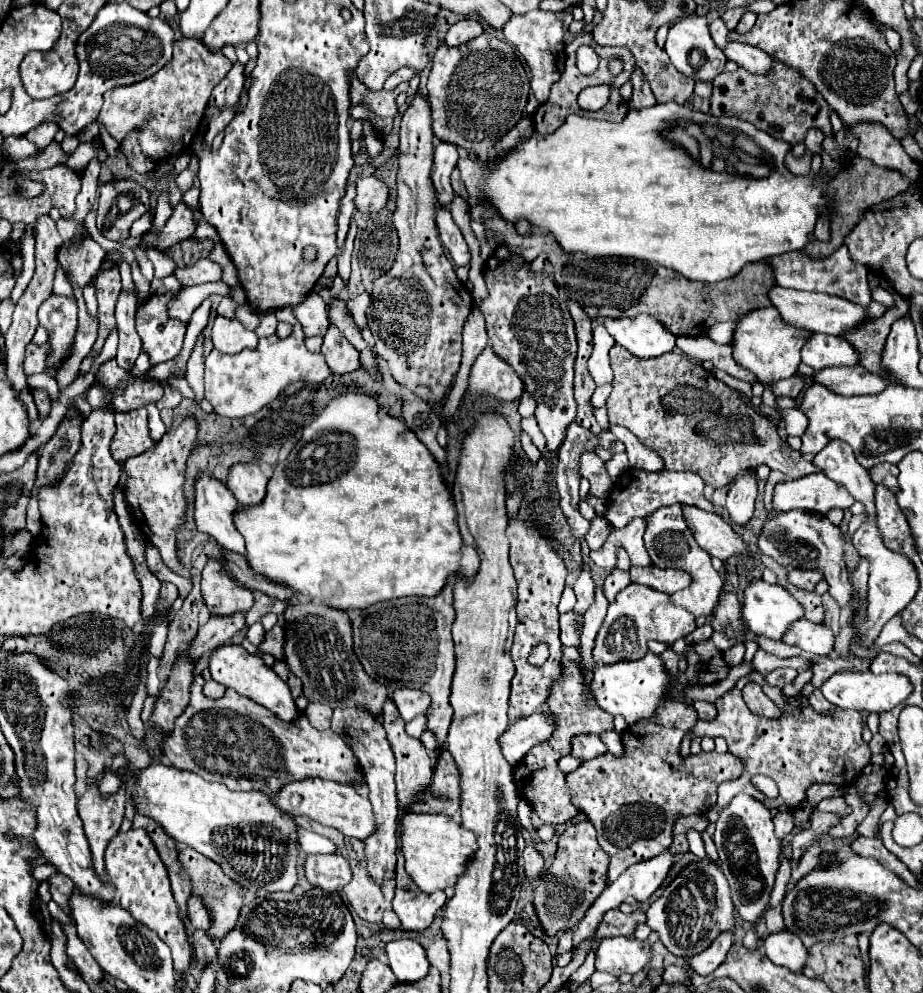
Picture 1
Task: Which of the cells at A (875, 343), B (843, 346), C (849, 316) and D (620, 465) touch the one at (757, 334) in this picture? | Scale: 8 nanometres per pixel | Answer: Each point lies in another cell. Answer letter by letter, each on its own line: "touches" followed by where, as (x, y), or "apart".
A: apart
B: touches (801, 347)
C: touches (789, 323)
D: apart

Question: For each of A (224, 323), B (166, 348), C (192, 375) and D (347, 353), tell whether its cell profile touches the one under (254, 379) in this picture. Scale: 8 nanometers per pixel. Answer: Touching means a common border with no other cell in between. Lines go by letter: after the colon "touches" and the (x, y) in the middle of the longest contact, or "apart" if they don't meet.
A: touches (239, 351)
B: apart
C: touches (203, 378)
D: touches (326, 362)

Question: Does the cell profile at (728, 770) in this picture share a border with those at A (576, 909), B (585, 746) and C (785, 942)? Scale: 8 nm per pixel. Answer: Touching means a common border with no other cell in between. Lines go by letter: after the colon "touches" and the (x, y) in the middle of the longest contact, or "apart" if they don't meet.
A: touches (601, 848)
B: touches (593, 757)
C: apart

